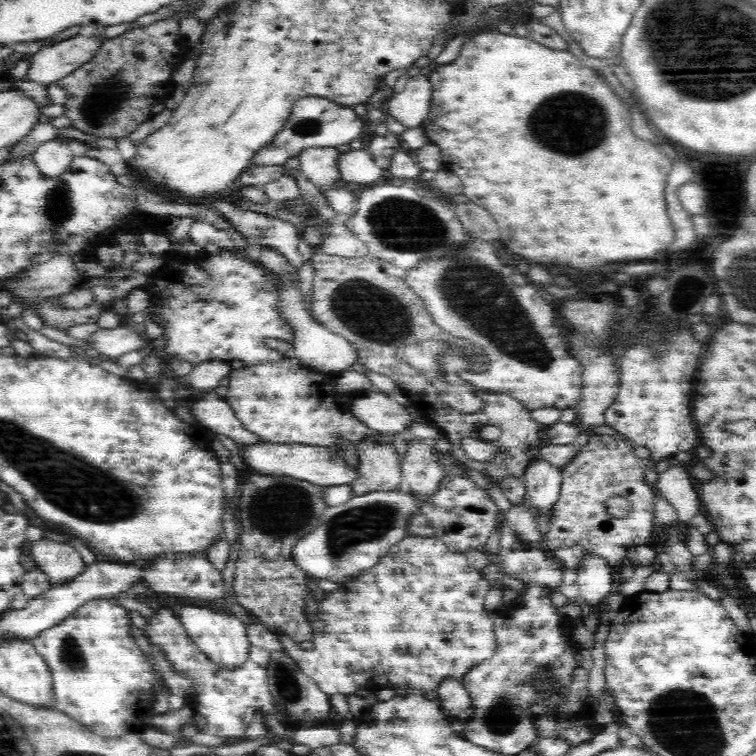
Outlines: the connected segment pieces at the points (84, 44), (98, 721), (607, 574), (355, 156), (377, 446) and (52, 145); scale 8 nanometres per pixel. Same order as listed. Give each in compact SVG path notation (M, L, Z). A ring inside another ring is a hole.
M75 36L50 48L42 48L38 50L38 54L34 54L34 58L29 58L27 80L44 86L57 83L58 80L72 74L76 68L94 58L102 43L102 40L94 40L94 37Z
M117 598L95 599L80 606L69 618L53 628L44 630L31 640L38 655L46 662L52 677L54 695L52 706L76 719L84 727L92 730L101 738L120 738L124 734L136 732L140 728L141 718L152 707L156 670L152 670L144 652L136 644L130 630L132 620L130 612L122 608Z
M586 556L577 570L577 584L580 596L589 606L603 603L604 599L614 593L617 576L602 557Z
M352 149L339 154L338 167L343 182L368 184L378 183L387 178L385 163L375 161L367 149Z
M371 436L358 442L359 465L356 481L349 485L355 495L370 491L399 490L401 483L401 460L392 443L383 444Z
M52 140L43 143L33 155L38 171L54 179L66 172L74 158L67 140Z

